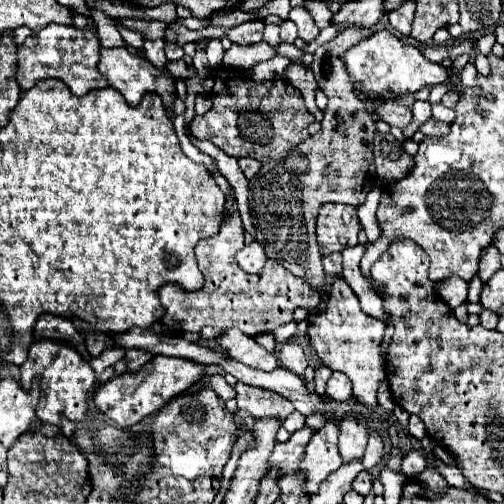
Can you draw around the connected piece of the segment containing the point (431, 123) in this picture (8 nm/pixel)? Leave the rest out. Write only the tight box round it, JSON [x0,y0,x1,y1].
[419,118,451,136]

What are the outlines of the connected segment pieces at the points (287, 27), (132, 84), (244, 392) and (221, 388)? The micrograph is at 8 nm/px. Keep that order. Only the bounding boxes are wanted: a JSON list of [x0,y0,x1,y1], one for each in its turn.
[[280,20,297,44],[99,48,175,118],[235,382,295,418],[209,374,236,401]]

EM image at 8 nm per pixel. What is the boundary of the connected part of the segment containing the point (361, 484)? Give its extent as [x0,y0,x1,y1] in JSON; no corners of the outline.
[353,476,373,494]

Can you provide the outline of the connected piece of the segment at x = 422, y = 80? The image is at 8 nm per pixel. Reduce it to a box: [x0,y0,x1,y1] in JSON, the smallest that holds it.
[343,30,451,100]

